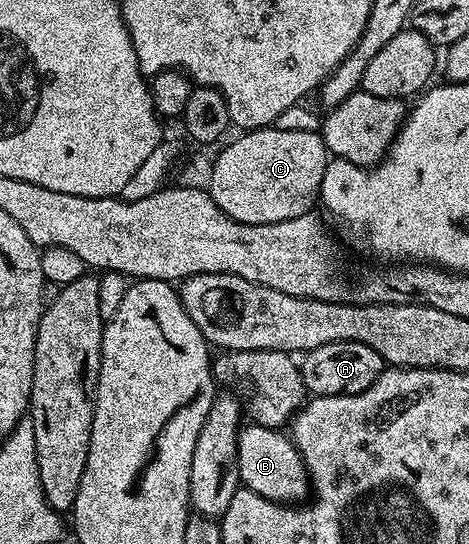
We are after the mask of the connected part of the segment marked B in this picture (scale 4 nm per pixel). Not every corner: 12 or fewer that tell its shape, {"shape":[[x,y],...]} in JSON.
{"shape":[[242,425],[237,476],[272,502],[310,497],[292,437]]}

